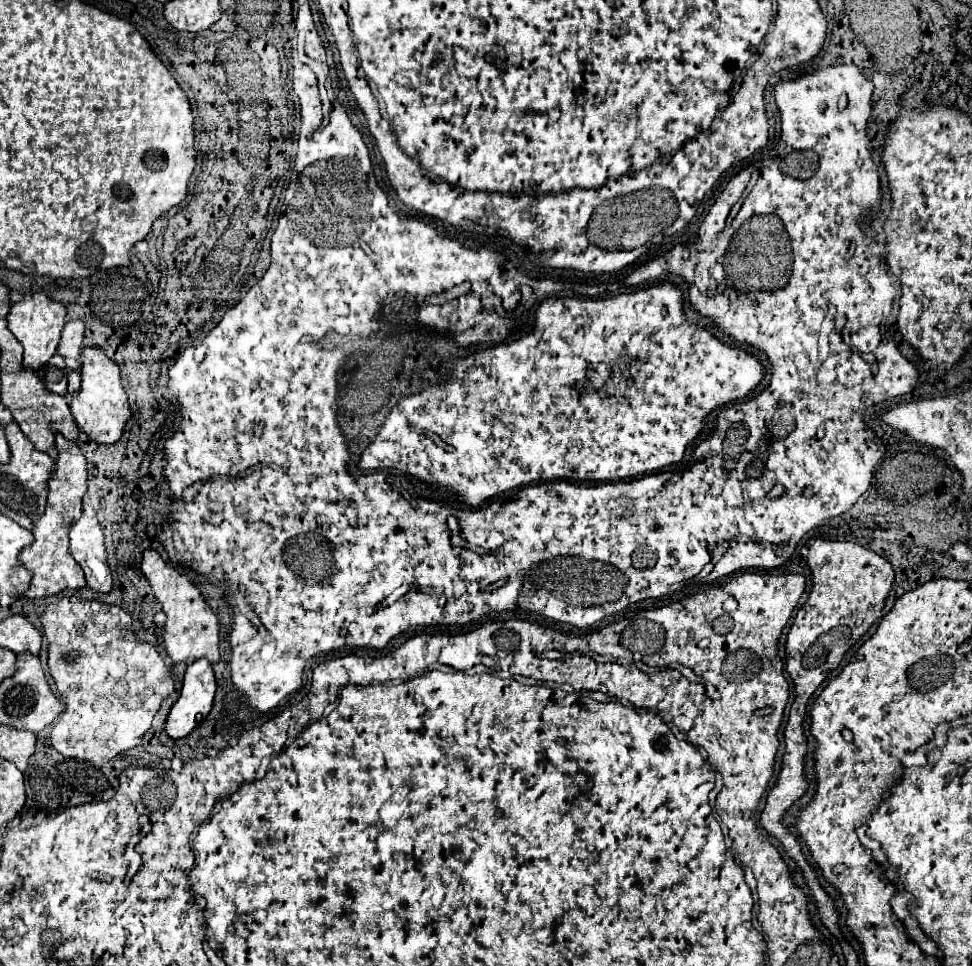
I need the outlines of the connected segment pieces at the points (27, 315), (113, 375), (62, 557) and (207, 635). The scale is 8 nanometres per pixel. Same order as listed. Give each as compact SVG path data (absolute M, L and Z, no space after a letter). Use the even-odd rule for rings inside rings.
M28 293L20 303L14 303L8 311L8 329L24 347L22 367L40 369L56 353L62 327L66 325L66 307L48 299L44 293Z
M86 347L82 351L82 387L76 395L70 397L70 411L80 431L84 431L96 443L116 443L126 427L126 421L132 417L128 395L122 387L120 367L104 355L98 347Z
M57 433L55 445L60 451L60 457L56 459L56 475L48 483L50 493L48 493L46 513L32 523L32 535L34 535L32 545L20 551L22 565L32 573L32 583L28 591L20 595L20 599L46 599L64 589L86 587L84 571L80 569L80 565L74 561L74 557L68 551L68 531L70 531L70 525L82 515L82 497L86 495L86 489L88 489L88 483L86 483L88 467L86 467L86 459L82 451L74 442L66 441L63 435Z
M146 549L142 553L142 565L140 565L144 577L148 579L156 601L162 605L166 613L166 625L164 625L164 641L166 651L174 663L182 661L196 661L200 657L206 657L210 663L216 663L220 659L218 643L220 643L220 621L212 607L206 603L198 587L178 573L172 565L168 565L158 551Z

